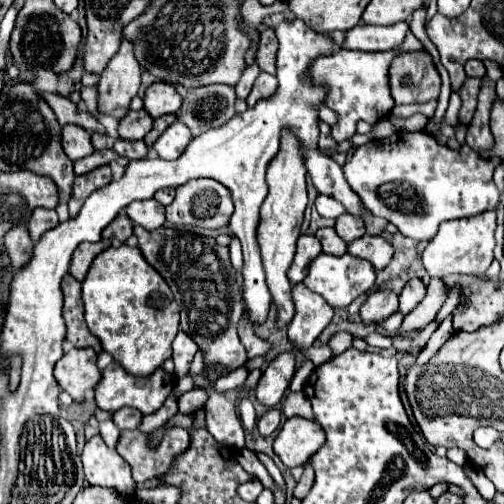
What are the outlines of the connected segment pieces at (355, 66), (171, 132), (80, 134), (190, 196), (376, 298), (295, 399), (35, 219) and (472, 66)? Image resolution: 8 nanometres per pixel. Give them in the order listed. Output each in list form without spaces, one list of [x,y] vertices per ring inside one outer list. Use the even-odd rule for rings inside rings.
[[[409,31],[403,45],[391,51],[383,53],[365,53],[365,51],[349,51],[339,49],[337,53],[331,53],[329,57],[319,57],[311,65],[311,79],[321,85],[329,85],[329,95],[325,99],[327,107],[331,107],[339,115],[339,123],[333,125],[333,139],[345,141],[355,135],[355,125],[359,119],[367,123],[377,123],[379,119],[389,117],[393,109],[393,97],[389,97],[389,65],[395,55],[411,53],[411,51],[425,51],[423,43]]]
[[[175,121],[169,129],[165,129],[165,133],[153,143],[153,149],[159,153],[161,159],[177,159],[185,147],[191,141],[191,131],[187,129],[187,125],[183,125],[181,121]]]
[[[65,125],[63,127],[63,149],[71,161],[77,161],[81,157],[91,155],[91,133],[85,129],[77,129],[77,125]]]
[[[195,179],[195,181],[189,181],[187,185],[179,185],[175,201],[165,209],[167,209],[167,221],[171,225],[223,229],[233,215],[233,201],[231,201],[231,191],[225,189],[225,185],[211,179]]]
[[[377,291],[377,293],[371,293],[369,299],[361,305],[361,321],[363,325],[381,323],[397,311],[399,311],[397,295],[391,291],[381,291],[381,293]]]
[[[289,393],[285,403],[283,403],[283,413],[287,417],[307,417],[307,419],[313,419],[313,411],[311,411],[311,403],[307,401],[305,393]]]
[[[39,207],[39,209],[35,209],[35,213],[31,215],[31,219],[29,219],[29,223],[27,223],[27,229],[29,229],[31,239],[33,239],[33,241],[39,241],[39,237],[41,237],[45,231],[49,231],[51,227],[55,227],[57,223],[59,223],[59,219],[57,219],[57,213],[55,213],[53,209],[43,209],[43,207]]]
[[[471,59],[471,61],[467,61],[465,63],[465,73],[469,75],[469,77],[483,77],[485,75],[485,65],[483,65],[483,61],[477,61],[477,59]]]

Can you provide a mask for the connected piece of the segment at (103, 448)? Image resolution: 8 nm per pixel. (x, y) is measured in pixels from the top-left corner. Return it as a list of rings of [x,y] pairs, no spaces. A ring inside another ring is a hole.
[[[101,435],[91,437],[81,453],[85,479],[91,485],[115,487],[123,495],[133,495],[137,485],[131,477],[131,467],[119,457],[115,449],[109,449]]]

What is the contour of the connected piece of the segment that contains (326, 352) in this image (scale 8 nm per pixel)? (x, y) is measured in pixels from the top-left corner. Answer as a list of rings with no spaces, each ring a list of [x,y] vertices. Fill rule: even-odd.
[[[323,345],[323,347],[311,347],[311,351],[307,355],[311,357],[311,361],[315,365],[321,365],[321,363],[325,363],[325,361],[329,361],[333,357],[333,353],[331,353],[331,349],[327,345]]]

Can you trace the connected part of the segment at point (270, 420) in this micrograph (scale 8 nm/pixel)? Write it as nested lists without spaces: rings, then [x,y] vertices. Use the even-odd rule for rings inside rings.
[[[273,407],[257,421],[257,429],[261,435],[271,435],[279,427],[279,421],[281,421],[281,409]]]

